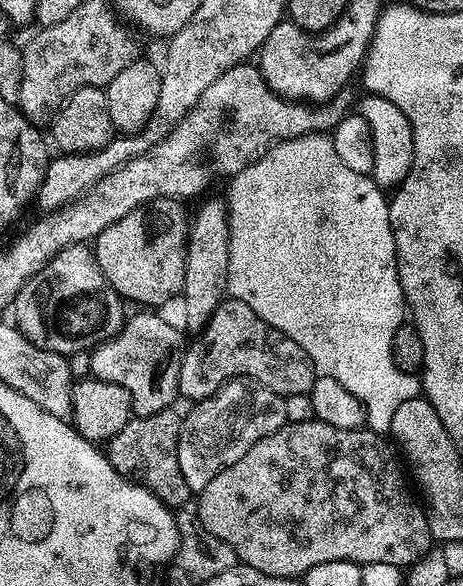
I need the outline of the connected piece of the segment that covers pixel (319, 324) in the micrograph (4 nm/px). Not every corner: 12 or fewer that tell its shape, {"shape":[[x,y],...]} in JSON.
{"shape":[[323,131],[230,178],[227,293],[390,434],[388,194]]}

